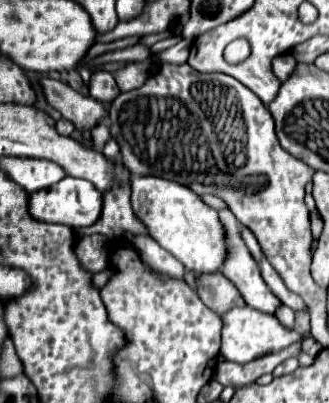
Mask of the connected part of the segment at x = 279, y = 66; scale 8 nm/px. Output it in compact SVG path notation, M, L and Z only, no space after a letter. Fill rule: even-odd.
M291 54L277 56L277 58L273 60L273 70L277 70L277 74L279 74L279 78L281 78L281 80L289 78L289 76L291 76L291 72L295 70L295 66L297 66L297 60L293 60L293 56L291 56Z

